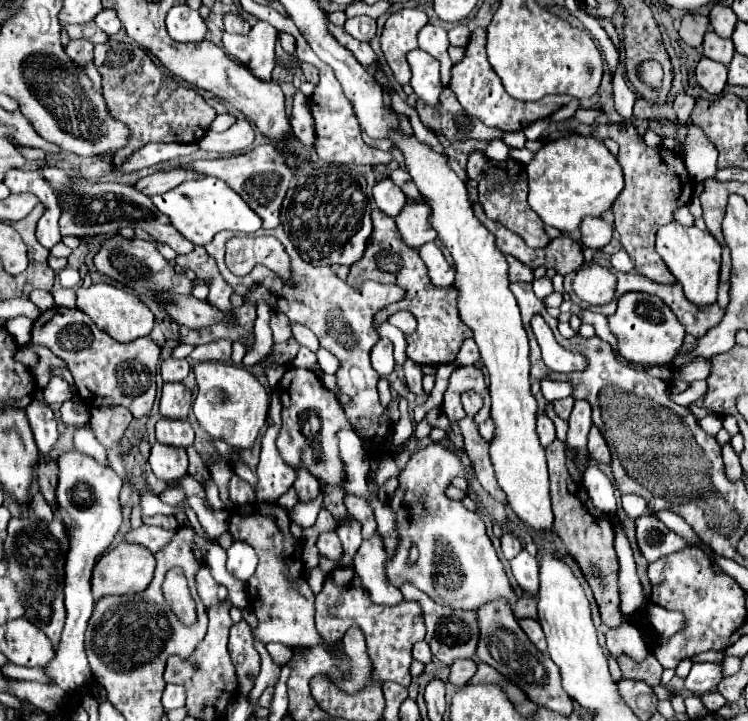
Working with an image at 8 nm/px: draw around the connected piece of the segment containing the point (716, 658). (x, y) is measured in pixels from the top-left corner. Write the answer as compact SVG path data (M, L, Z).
M714 650L696 654L691 657L693 663L698 662L720 663L723 659L724 659L724 651L714 651Z

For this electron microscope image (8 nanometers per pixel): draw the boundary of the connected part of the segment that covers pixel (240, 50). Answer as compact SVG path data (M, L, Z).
M258 22L246 36L224 32L224 50L244 66L248 66L258 78L272 80L274 70L274 46L276 28L268 22Z

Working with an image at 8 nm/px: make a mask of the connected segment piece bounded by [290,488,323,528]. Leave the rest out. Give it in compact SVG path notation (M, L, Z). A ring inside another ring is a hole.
M320 488L318 497L308 503L298 503L290 511L291 521L300 524L302 527L311 527L317 518L317 515L322 508L323 491Z

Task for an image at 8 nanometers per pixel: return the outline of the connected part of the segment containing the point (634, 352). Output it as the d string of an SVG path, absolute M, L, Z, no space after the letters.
M626 292L618 300L618 310L614 316L608 318L610 330L618 338L620 354L636 364L670 364L680 350L686 330L674 316L674 312L658 298L646 292Z

